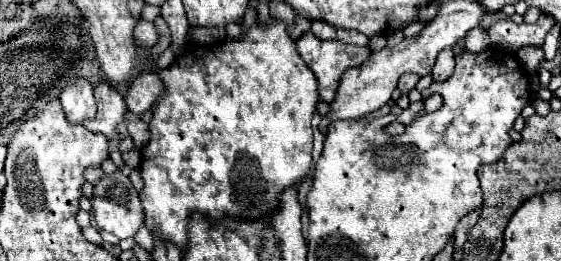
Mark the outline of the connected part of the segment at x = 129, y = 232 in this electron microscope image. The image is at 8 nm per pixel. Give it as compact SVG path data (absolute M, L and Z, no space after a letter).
M121 171L105 175L95 183L91 203L97 227L119 239L135 237L143 225L143 205L139 201L139 193Z

